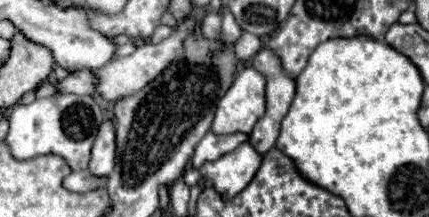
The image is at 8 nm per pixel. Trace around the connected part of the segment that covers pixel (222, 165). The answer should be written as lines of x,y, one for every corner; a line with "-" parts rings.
241,143
233,153
223,155
213,163
203,163
201,167
187,167
183,173
183,181
193,187
201,179
205,179
213,183
219,195
235,197
249,185
259,165
261,155
249,143

